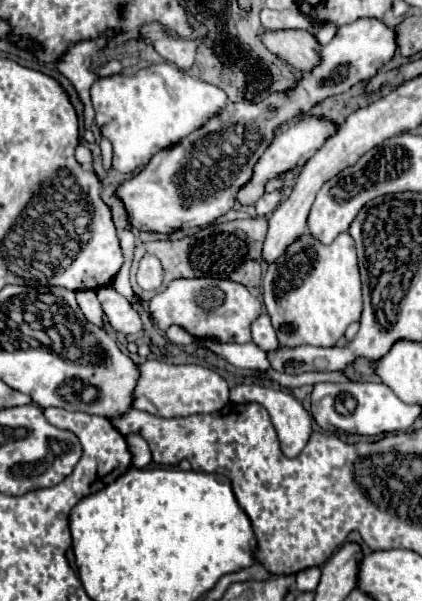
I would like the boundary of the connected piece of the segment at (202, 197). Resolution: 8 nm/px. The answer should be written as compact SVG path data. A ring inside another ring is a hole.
M360 18L338 28L330 44L322 48L322 60L316 70L304 78L288 94L270 94L258 104L228 104L218 116L202 128L188 134L178 144L152 156L142 172L124 180L116 188L128 222L134 230L172 234L180 228L208 226L236 204L236 194L252 176L252 166L270 146L280 124L310 110L328 96L346 92L362 80L370 80L398 50L394 28L378 18Z

